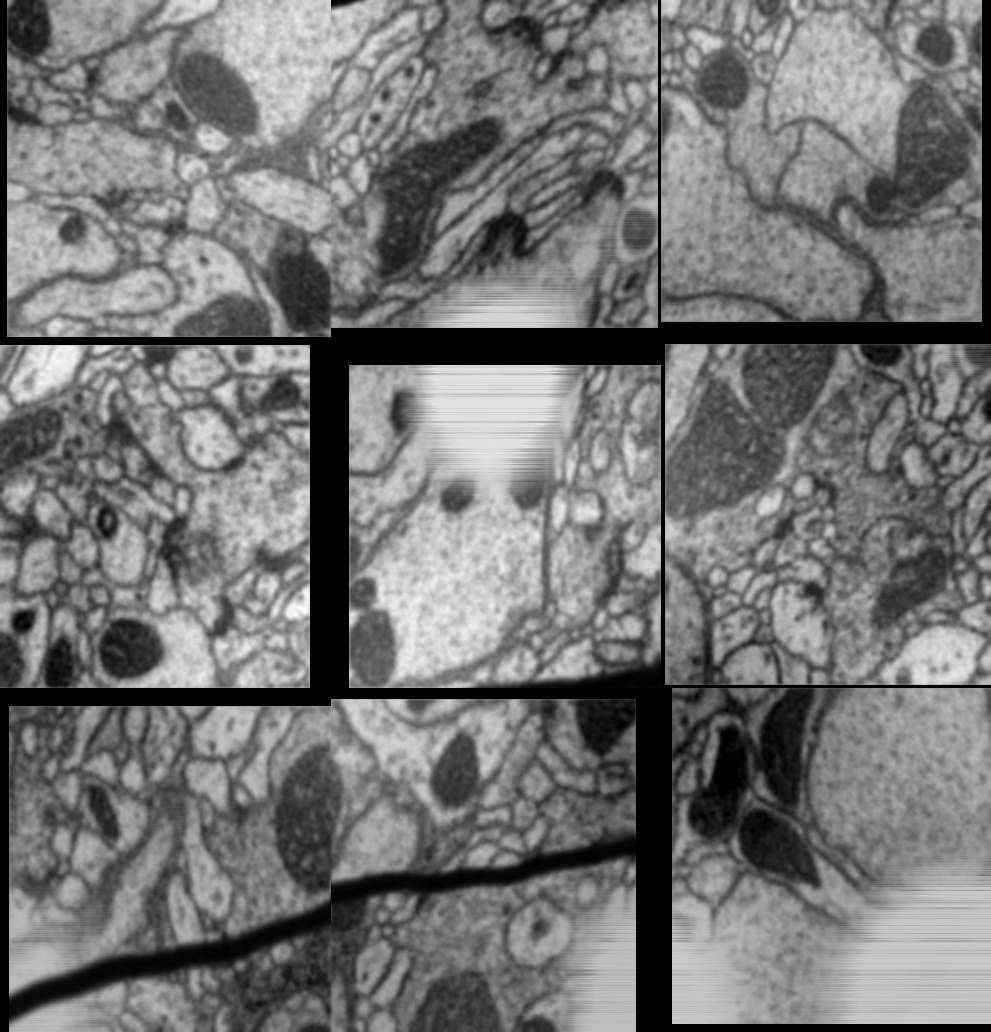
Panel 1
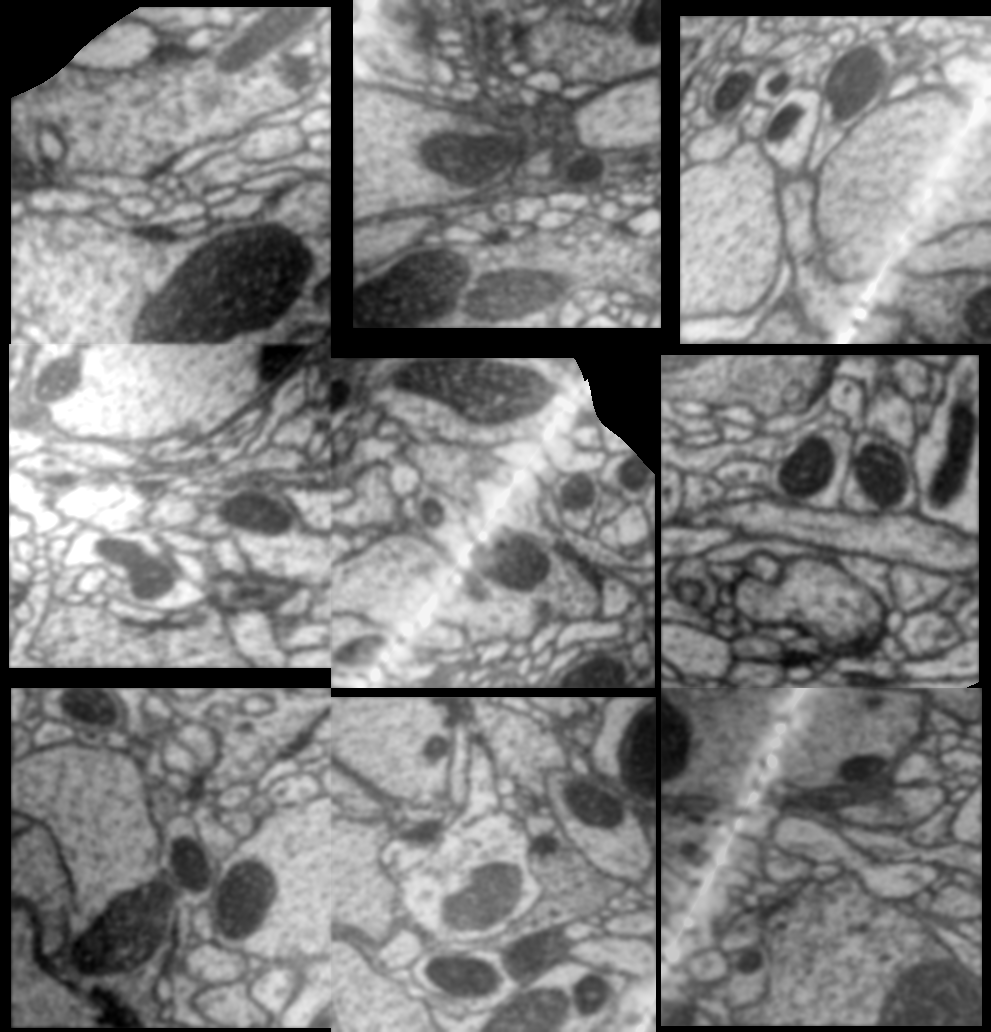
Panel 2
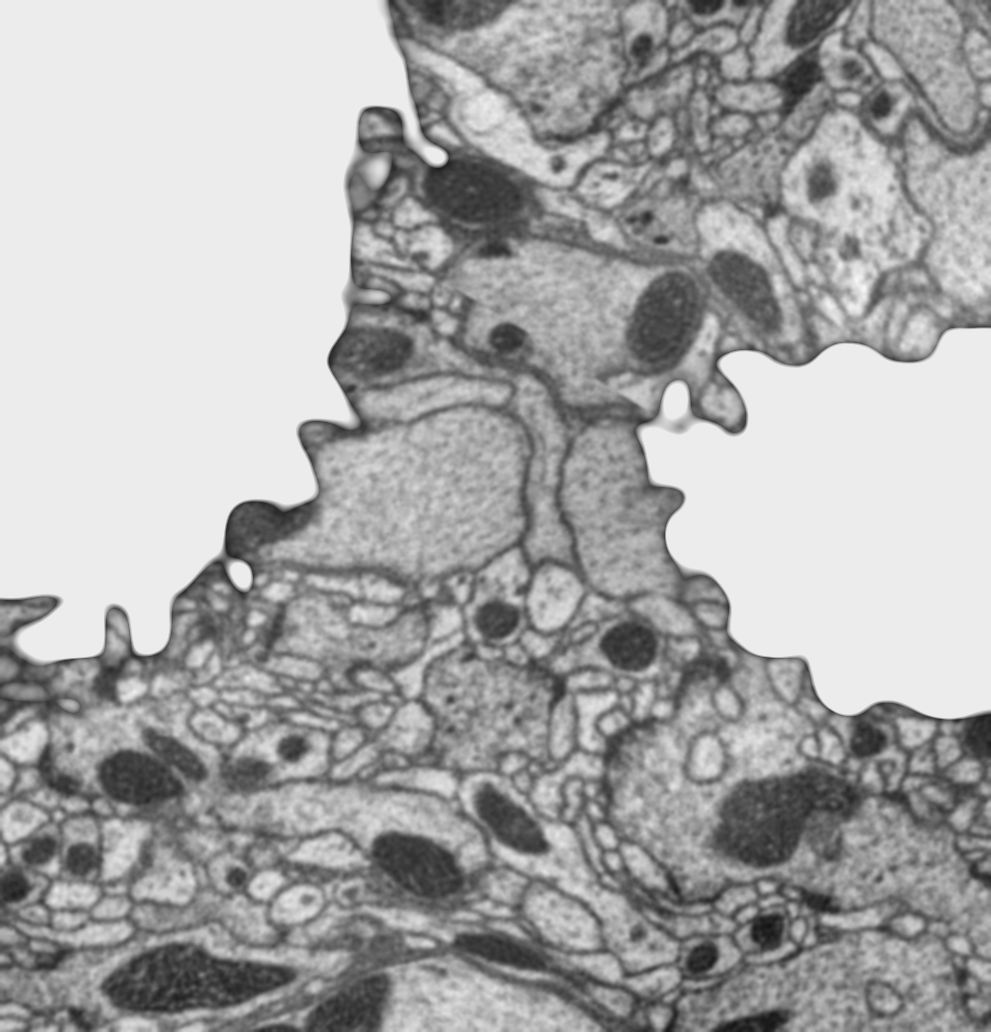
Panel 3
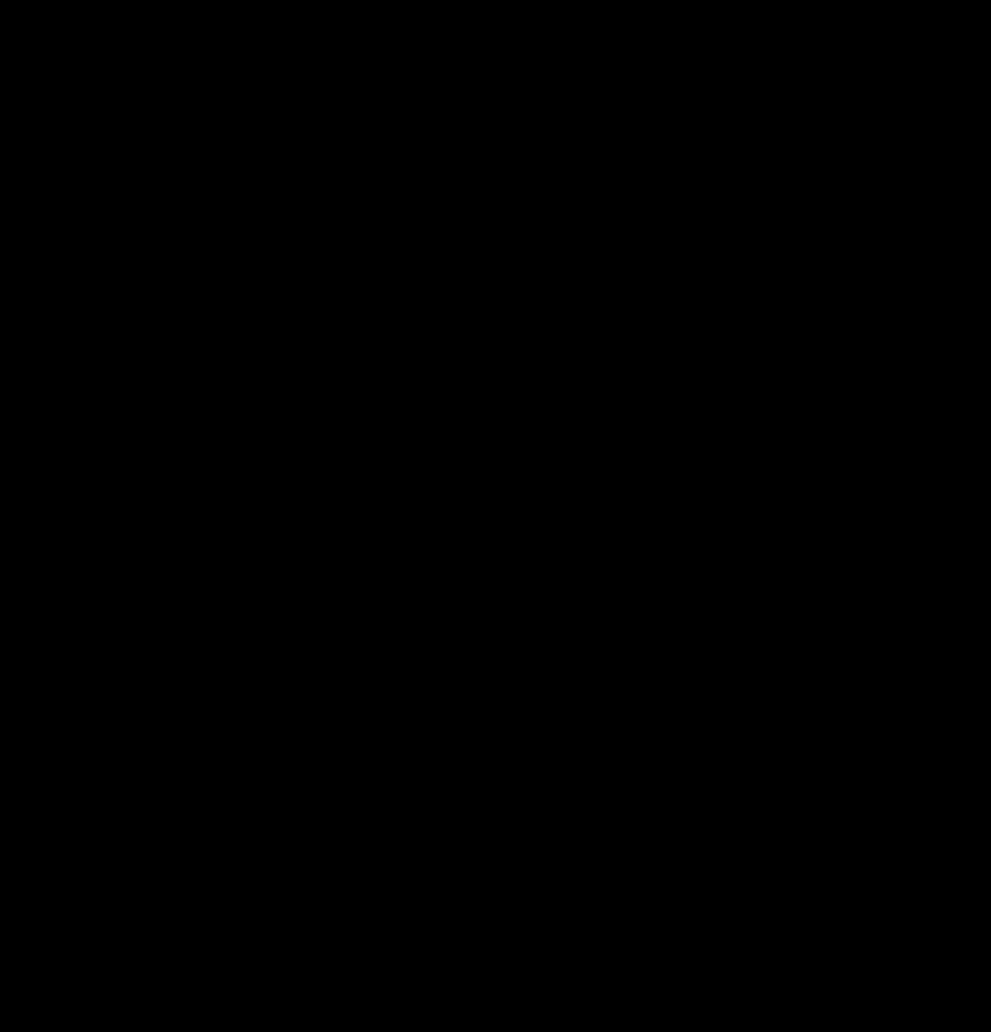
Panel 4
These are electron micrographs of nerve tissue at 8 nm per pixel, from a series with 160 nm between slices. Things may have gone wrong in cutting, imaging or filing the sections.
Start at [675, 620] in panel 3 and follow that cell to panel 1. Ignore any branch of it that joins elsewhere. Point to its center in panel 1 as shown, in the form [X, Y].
[711, 881]

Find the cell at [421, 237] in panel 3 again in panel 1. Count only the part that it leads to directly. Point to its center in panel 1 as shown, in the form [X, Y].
[738, 628]

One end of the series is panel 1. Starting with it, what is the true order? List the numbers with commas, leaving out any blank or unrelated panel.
1, 2, 3

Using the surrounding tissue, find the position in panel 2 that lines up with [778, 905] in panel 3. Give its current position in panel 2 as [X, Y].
[196, 214]

